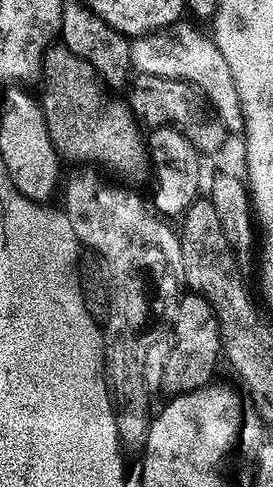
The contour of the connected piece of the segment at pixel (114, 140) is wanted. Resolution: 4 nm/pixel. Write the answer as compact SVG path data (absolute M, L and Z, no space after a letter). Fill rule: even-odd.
M63 44L49 46L44 54L43 82L45 124L61 155L76 154L81 150L94 161L124 174L138 169L143 162L145 165L146 138L136 127L137 115L127 101L108 102L104 95L106 86L99 72L82 60L82 56L74 56L74 52Z

